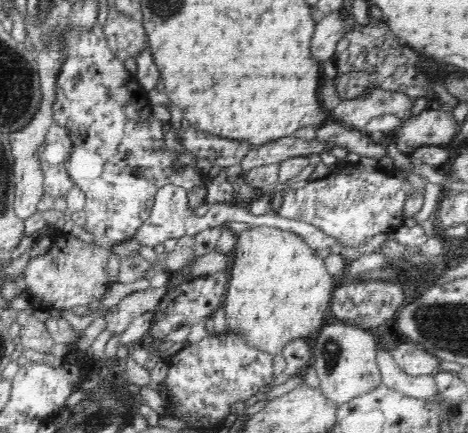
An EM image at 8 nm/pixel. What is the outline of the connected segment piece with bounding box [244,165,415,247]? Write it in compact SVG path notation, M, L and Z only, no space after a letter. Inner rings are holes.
M352 165L350 170L340 172L336 178L325 182L308 180L295 186L295 189L285 194L278 210L274 211L272 197L267 194L259 194L244 207L254 216L272 213L282 218L316 225L324 234L334 237L343 246L357 247L366 244L376 234L393 233L404 225L404 203L412 192L415 189L411 183L396 178L390 172L378 169L367 172L361 165Z

